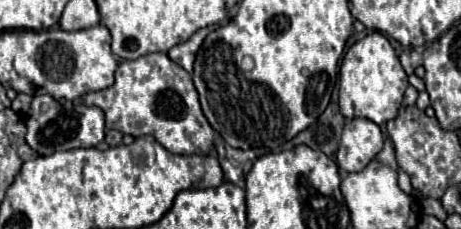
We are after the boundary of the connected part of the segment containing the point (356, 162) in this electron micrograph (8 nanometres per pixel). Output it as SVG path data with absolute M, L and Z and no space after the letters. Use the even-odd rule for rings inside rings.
M363 117L347 119L343 137L337 151L337 163L345 171L353 173L363 169L383 147L383 137L379 127Z

